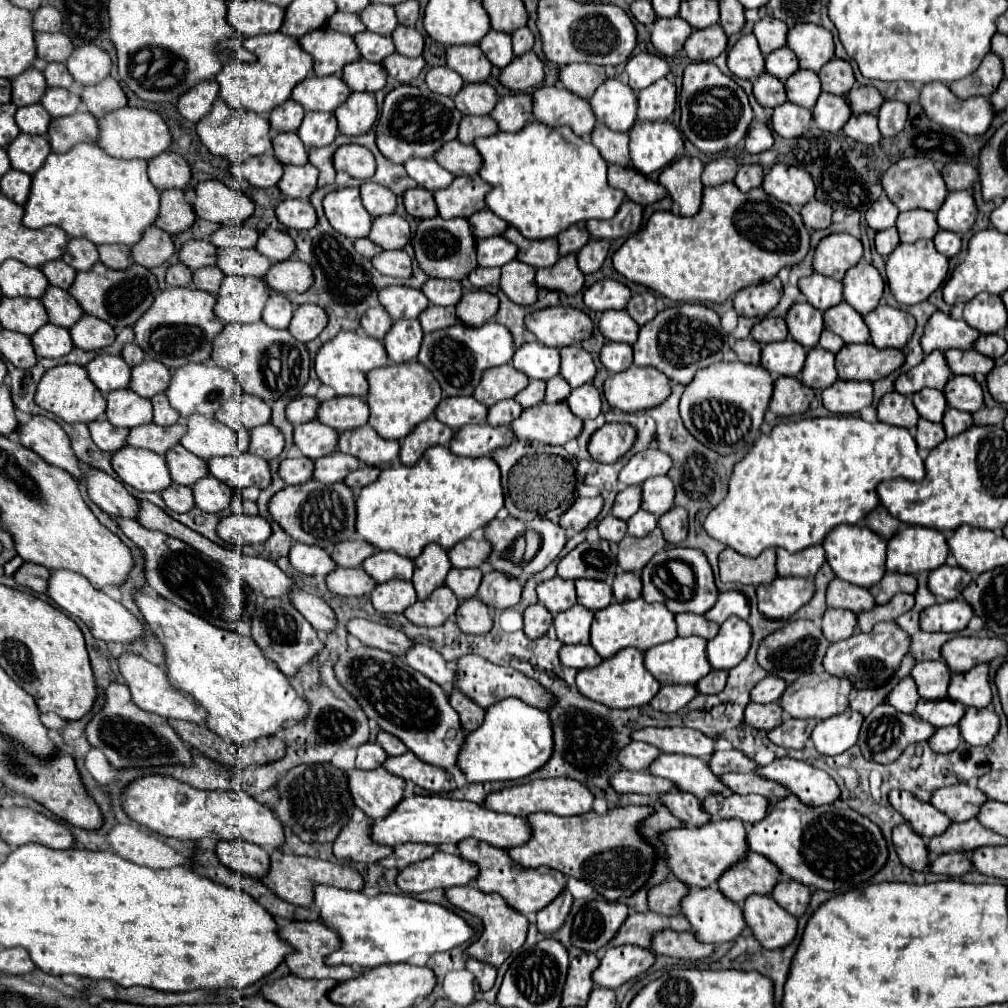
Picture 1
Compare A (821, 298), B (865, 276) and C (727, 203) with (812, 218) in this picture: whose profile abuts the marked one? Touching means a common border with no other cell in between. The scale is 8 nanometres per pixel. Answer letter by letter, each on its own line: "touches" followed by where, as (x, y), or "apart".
A: apart
B: apart
C: touches (802, 221)

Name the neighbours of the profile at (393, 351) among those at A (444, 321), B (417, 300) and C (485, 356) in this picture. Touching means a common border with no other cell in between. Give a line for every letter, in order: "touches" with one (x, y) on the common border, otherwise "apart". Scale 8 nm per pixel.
A: touches (420, 326)
B: touches (405, 318)
C: touches (420, 346)

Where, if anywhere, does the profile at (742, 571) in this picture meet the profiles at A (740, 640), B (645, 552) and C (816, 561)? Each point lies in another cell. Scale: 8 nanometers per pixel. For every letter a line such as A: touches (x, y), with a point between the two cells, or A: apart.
A: apart
B: apart
C: touches (775, 562)

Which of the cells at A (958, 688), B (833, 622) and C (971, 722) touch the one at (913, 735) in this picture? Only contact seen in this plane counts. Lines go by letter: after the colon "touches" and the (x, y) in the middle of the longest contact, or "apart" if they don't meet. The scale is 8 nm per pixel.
A: apart
B: apart
C: apart

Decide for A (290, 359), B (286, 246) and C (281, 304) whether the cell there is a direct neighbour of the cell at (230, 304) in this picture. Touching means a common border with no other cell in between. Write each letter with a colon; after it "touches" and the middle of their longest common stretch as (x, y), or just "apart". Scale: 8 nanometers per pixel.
A: touches (243, 324)
B: apart
C: touches (264, 307)

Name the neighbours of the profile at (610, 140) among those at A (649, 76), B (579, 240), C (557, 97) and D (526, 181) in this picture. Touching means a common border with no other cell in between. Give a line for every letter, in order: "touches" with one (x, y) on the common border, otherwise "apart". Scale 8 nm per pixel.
A: apart
B: apart
C: touches (591, 130)
D: touches (598, 151)

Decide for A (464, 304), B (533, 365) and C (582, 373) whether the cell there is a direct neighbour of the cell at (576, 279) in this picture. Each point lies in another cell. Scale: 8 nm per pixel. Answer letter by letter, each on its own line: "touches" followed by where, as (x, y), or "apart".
A: apart
B: apart
C: apart

